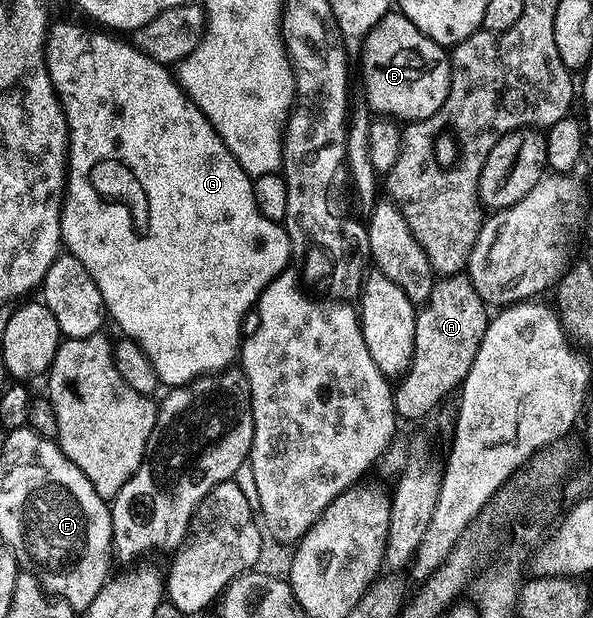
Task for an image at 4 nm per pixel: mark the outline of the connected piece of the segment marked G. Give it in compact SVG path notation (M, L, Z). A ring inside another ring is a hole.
M58 23L49 28L46 36L46 68L58 94L58 101L66 115L68 132L68 166L66 168L66 185L64 195L65 215L62 220L62 243L69 254L74 255L84 269L96 281L96 289L100 289L100 297L108 312L109 318L118 322L123 336L135 339L140 349L146 354L159 384L166 385L169 379L174 381L190 381L197 373L208 373L219 368L219 365L231 364L240 351L242 318L246 310L253 308L262 295L262 290L273 281L281 271L287 270L291 262L291 245L289 235L282 223L268 221L256 209L254 200L254 179L232 157L232 153L224 145L224 141L216 133L216 129L204 117L199 107L191 103L185 91L178 86L178 80L169 66L150 59L145 50L139 49L129 42L121 43L113 39L113 34L93 35L74 23ZM122 167L126 167L127 175L122 175Z

